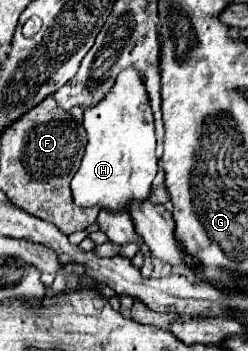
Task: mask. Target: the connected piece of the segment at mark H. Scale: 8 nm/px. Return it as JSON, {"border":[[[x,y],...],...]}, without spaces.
{"border":[[[125,68],[119,72],[115,84],[103,100],[85,110],[83,126],[87,130],[89,144],[81,168],[71,182],[75,204],[83,208],[101,206],[117,212],[127,208],[133,200],[147,200],[151,182],[157,174],[155,118],[151,112],[149,92],[135,68]]]}

